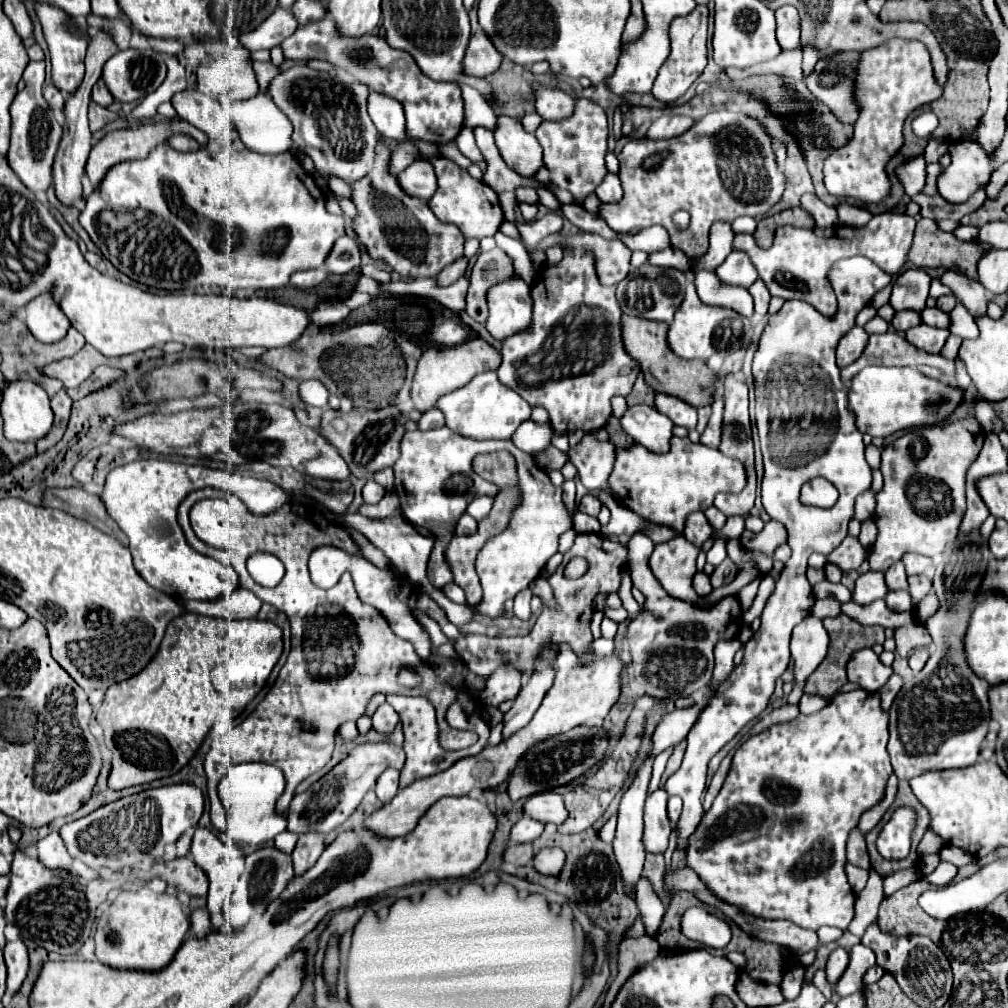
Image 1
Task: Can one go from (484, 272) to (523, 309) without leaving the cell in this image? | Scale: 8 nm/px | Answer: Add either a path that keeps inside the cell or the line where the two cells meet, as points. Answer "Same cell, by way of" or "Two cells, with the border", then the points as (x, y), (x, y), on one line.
Two cells, with the border (484, 324), (489, 318), (487, 301), (489, 289), (492, 289), (498, 282), (512, 279), (516, 274)

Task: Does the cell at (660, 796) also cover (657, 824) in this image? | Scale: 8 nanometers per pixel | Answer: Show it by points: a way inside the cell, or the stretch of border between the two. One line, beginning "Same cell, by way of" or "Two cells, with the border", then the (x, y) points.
Same cell, by way of (655, 822)

